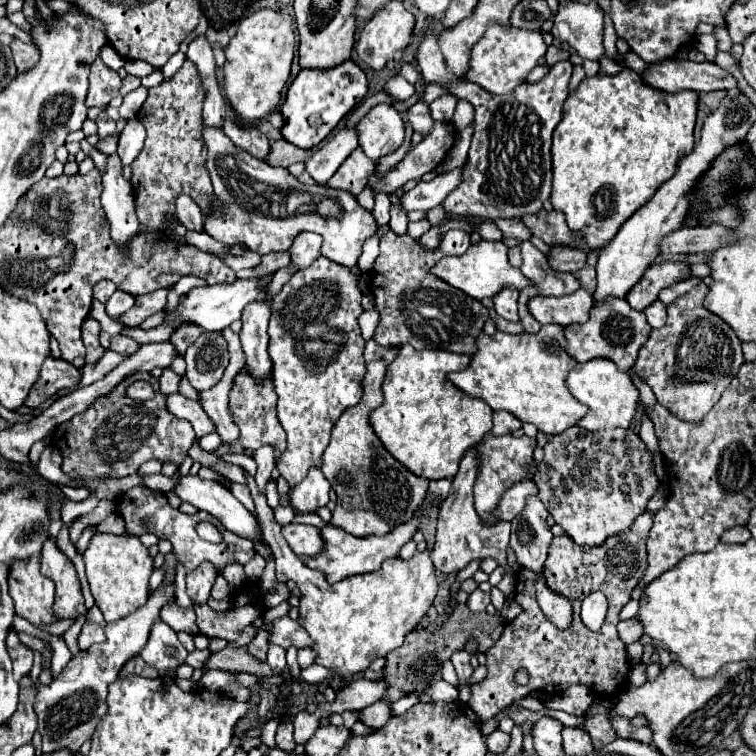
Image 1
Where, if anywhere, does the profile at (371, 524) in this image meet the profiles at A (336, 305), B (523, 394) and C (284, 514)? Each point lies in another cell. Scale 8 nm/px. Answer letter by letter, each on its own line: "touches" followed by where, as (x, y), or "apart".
A: touches (350, 405)
B: apart
C: apart

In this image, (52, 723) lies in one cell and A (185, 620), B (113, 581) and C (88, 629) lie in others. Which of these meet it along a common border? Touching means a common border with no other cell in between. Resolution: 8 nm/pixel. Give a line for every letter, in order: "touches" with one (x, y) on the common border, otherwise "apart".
A: touches (162, 607)
B: touches (130, 613)
C: touches (99, 642)

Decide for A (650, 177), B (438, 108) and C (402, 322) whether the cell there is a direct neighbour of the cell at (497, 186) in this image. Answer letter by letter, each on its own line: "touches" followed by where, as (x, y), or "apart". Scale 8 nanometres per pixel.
A: touches (551, 145)
B: touches (452, 95)
C: touches (426, 247)

